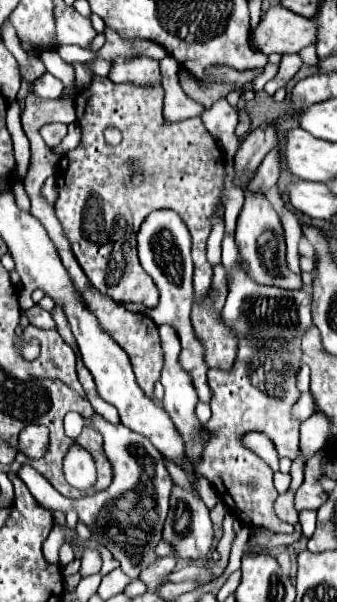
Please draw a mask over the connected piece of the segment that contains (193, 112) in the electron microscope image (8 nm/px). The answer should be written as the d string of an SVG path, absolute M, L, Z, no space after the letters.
M166 55L160 61L160 71L162 71L162 87L164 87L164 117L168 121L180 121L186 117L200 117L206 107L202 103L192 101L184 89L180 87L178 79L176 79L176 71L178 71L178 61L170 59L170 55Z

